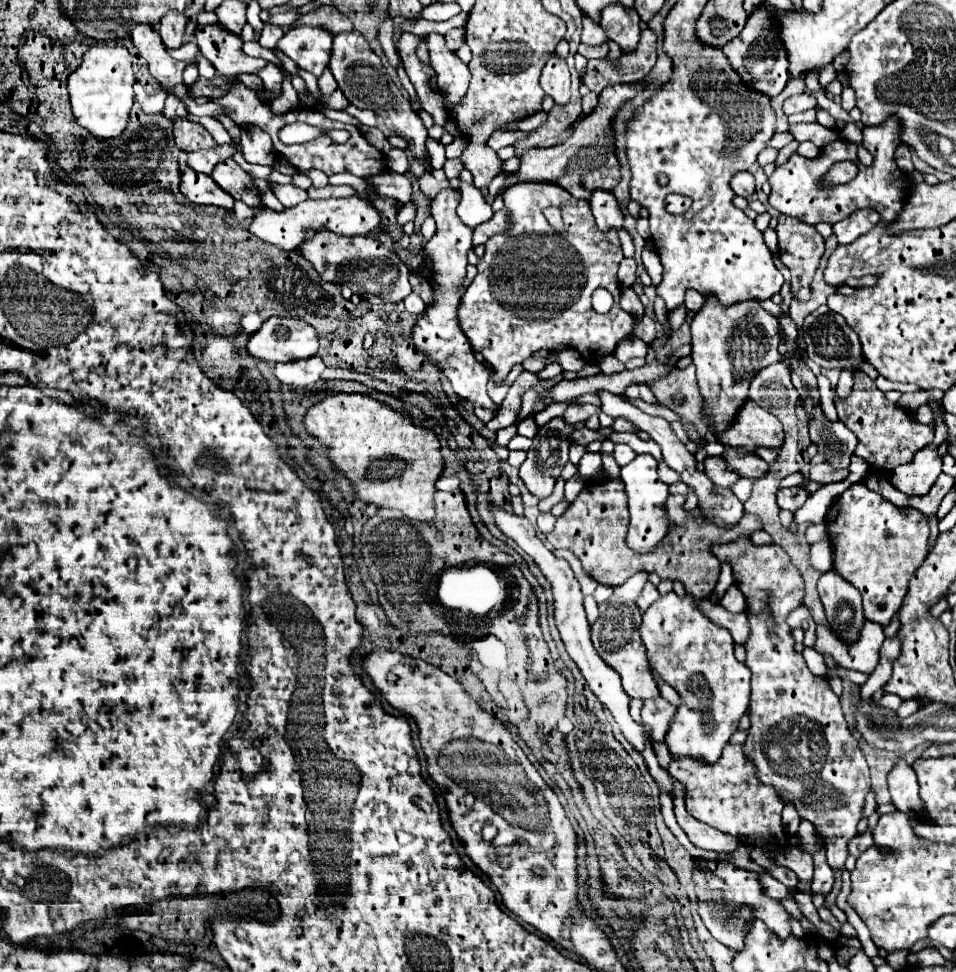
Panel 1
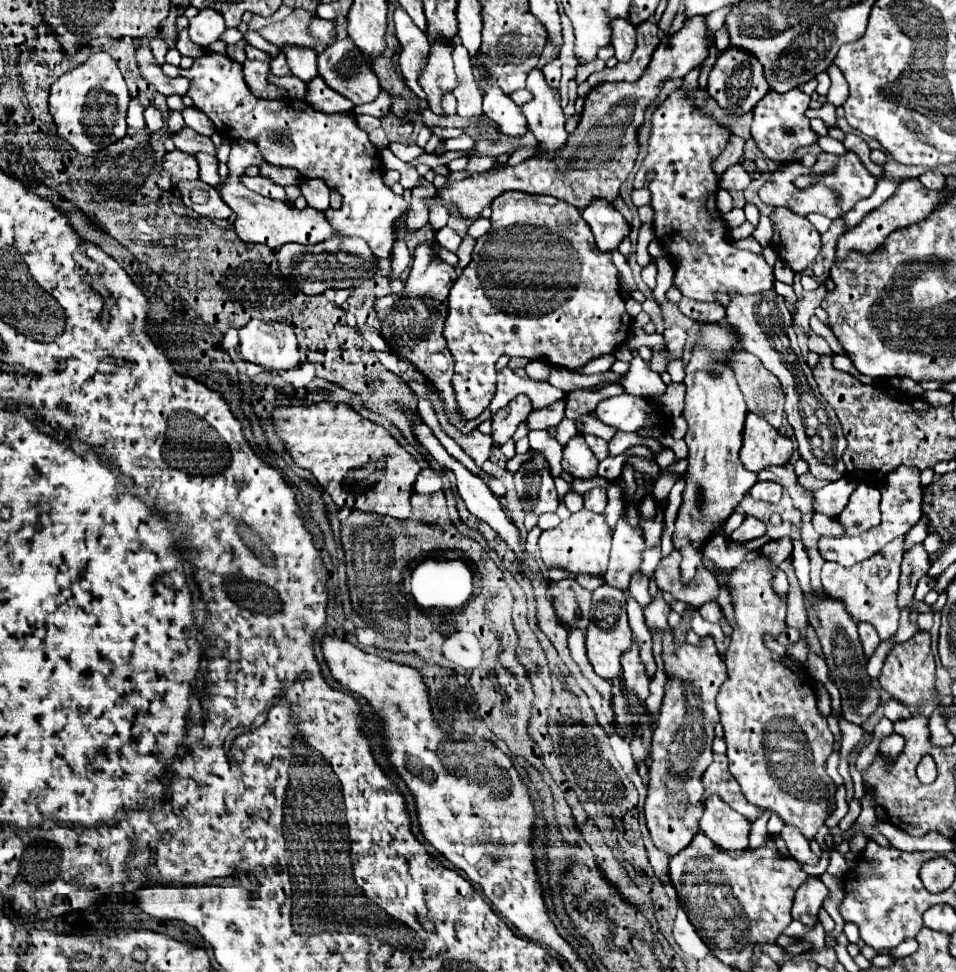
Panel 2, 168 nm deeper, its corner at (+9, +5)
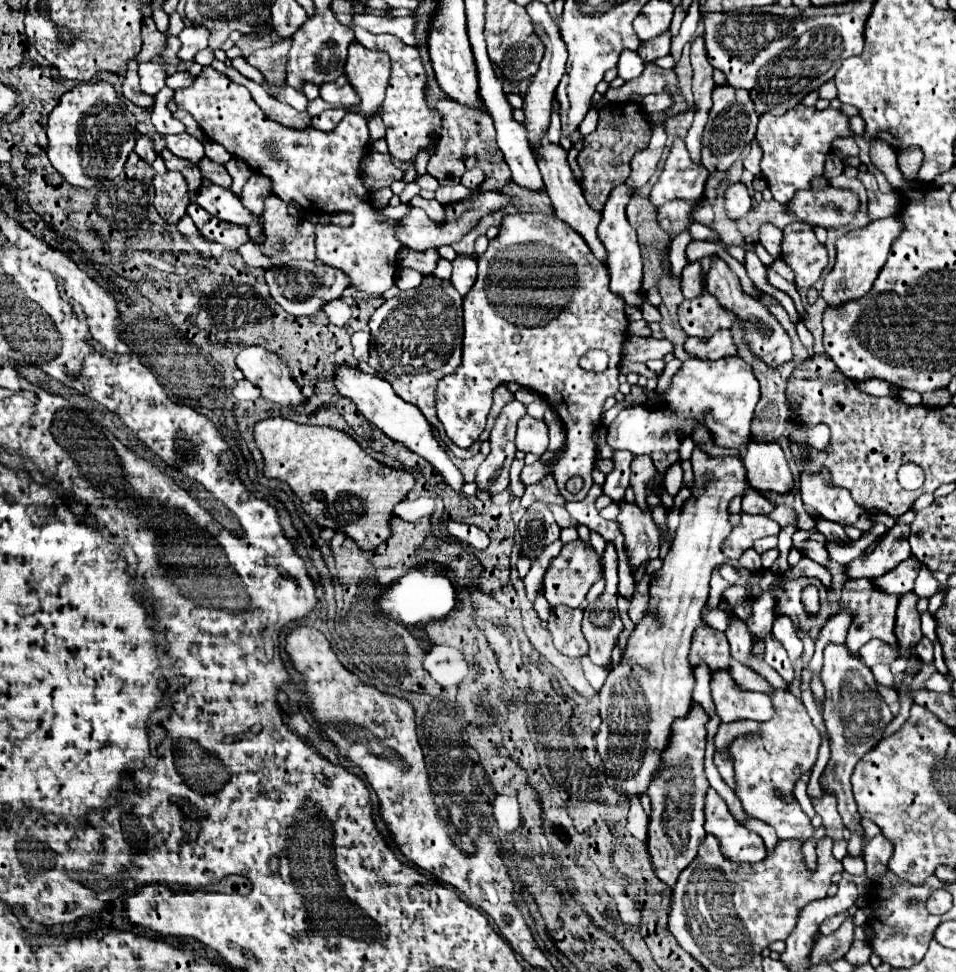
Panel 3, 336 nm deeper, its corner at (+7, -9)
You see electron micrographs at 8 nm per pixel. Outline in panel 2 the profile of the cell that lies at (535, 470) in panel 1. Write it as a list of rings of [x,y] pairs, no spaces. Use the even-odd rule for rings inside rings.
[[[535,452],[535,458],[515,474],[515,486],[519,498],[523,500],[523,512],[541,516],[543,512],[557,510],[559,496],[555,490],[555,482],[549,474],[545,458],[539,452]]]

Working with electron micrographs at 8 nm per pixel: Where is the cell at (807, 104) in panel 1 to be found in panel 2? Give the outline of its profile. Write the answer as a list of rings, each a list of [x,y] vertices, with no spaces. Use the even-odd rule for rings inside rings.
[[[795,88],[791,92],[785,94],[775,94],[769,92],[767,96],[763,96],[755,110],[753,110],[753,124],[751,124],[751,136],[757,142],[759,150],[775,164],[783,164],[783,162],[799,162],[799,158],[795,158],[795,150],[803,148],[803,146],[811,146],[817,142],[817,134],[811,130],[809,126],[809,118],[805,116],[805,110],[809,108],[811,98]]]

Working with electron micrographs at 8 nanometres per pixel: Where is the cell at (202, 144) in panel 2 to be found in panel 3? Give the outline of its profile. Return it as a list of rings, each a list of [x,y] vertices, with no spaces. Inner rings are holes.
[[[207,156],[203,160],[197,162],[197,168],[201,172],[203,178],[207,178],[209,182],[217,184],[217,186],[223,186],[223,188],[231,188],[231,176],[229,172],[225,170],[225,166],[217,164],[217,162],[211,162]]]

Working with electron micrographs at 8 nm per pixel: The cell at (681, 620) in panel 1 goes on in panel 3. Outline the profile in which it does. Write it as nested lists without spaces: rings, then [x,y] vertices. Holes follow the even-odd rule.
[[[693,702],[687,716],[677,718],[671,726],[671,738],[667,748],[661,754],[663,768],[649,784],[651,798],[651,814],[649,814],[649,856],[655,866],[655,874],[665,884],[673,886],[677,876],[689,862],[697,856],[697,848],[705,838],[705,794],[709,790],[709,782],[705,776],[705,744],[707,744],[707,722],[709,714],[697,702]]]

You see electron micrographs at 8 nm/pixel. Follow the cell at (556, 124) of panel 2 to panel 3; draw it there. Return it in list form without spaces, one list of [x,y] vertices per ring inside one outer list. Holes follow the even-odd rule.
[[[543,134],[543,138],[539,140],[539,144],[533,146],[533,152],[535,152],[537,166],[539,166],[541,174],[543,174],[543,182],[545,182],[547,194],[549,194],[549,198],[553,202],[553,208],[555,208],[557,218],[561,218],[563,222],[567,222],[575,232],[579,232],[583,236],[583,240],[589,244],[589,248],[593,250],[593,254],[597,258],[601,258],[601,262],[605,262],[605,248],[601,248],[601,242],[597,240],[597,224],[601,222],[601,214],[593,212],[589,208],[589,204],[585,202],[583,192],[581,192],[581,186],[575,180],[573,170],[571,170],[571,166],[567,162],[567,150],[561,144],[549,142],[547,140],[547,134]]]

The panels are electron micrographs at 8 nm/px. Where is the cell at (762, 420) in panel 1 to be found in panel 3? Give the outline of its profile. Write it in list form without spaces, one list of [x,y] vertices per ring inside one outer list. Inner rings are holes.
[[[751,440],[747,444],[743,464],[747,468],[747,482],[751,488],[781,494],[793,490],[793,474],[779,444]]]

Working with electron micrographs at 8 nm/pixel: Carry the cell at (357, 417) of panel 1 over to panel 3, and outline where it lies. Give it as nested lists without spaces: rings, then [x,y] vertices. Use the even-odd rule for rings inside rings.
[[[267,418],[255,424],[253,436],[265,458],[265,476],[285,480],[321,528],[345,532],[363,550],[373,550],[391,536],[393,508],[415,484],[411,472],[377,462],[355,438],[331,426]]]

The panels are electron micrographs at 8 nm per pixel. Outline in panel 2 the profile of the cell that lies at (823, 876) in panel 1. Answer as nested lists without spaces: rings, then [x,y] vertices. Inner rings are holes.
[[[817,876],[807,878],[807,882],[795,894],[793,910],[791,910],[793,920],[803,922],[805,926],[815,926],[817,924],[817,914],[823,908],[823,902],[827,898],[829,898],[827,886]]]

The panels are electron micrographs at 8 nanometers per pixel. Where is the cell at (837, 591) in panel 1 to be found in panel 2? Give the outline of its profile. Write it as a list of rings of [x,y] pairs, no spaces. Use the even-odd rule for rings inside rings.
[[[815,598],[811,602],[811,608],[807,608],[807,620],[819,636],[829,674],[833,676],[833,682],[841,692],[841,708],[843,708],[845,718],[847,714],[855,712],[857,718],[853,718],[853,722],[863,724],[869,718],[869,712],[877,710],[881,696],[871,686],[871,676],[867,674],[867,656],[863,654],[861,642],[857,638],[857,624],[847,614],[843,602],[833,600],[833,598],[825,598],[825,600]]]

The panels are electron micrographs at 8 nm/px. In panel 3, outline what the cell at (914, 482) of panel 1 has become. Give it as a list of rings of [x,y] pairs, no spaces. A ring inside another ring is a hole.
[[[895,524],[893,528],[889,528],[881,536],[877,548],[871,554],[859,556],[845,566],[845,576],[847,578],[883,576],[885,572],[895,568],[901,560],[905,560],[911,554],[907,538],[909,538],[909,526],[907,524]]]

